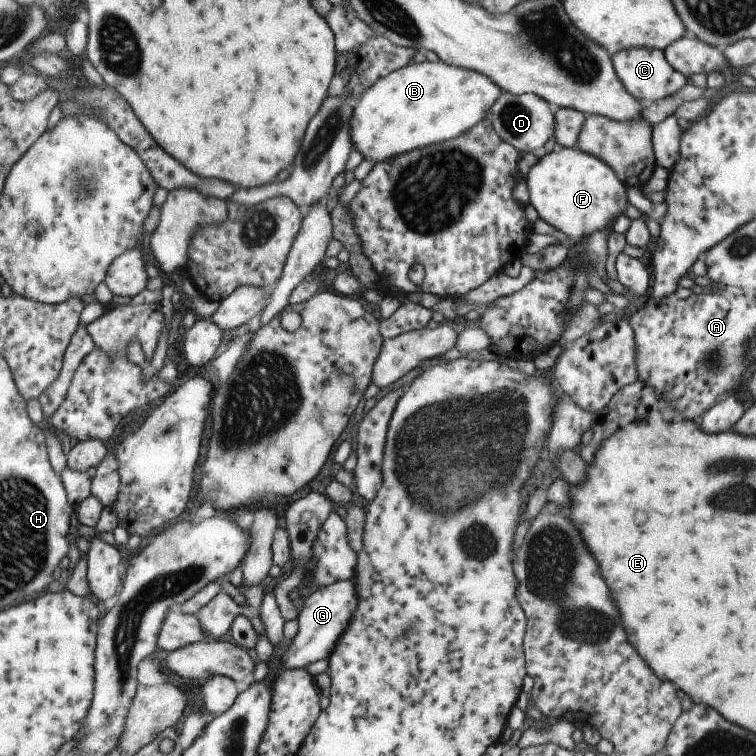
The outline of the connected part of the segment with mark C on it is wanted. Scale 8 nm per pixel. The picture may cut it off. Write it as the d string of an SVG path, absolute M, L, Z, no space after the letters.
M627 48L619 50L610 56L610 61L619 78L625 92L629 96L634 96L644 103L655 102L666 96L671 96L679 92L683 85L689 82L686 76L673 70L670 64L667 64L663 51L657 48Z

